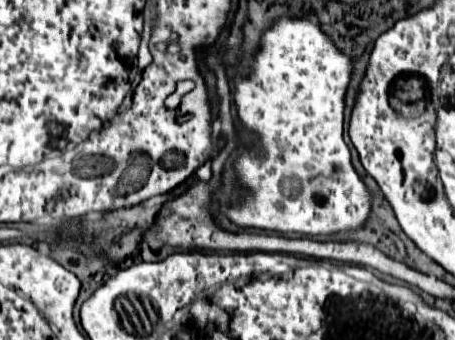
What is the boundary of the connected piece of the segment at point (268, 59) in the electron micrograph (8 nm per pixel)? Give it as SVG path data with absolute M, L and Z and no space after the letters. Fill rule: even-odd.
M280 18L280 20L274 22L274 26L268 32L264 32L264 36L262 36L262 48L260 48L260 52L254 58L252 76L250 78L236 78L236 106L238 106L238 116L244 122L246 128L250 128L250 130L254 130L254 132L260 134L260 138L262 138L262 154L258 156L256 152L246 150L236 160L238 180L240 180L240 184L244 184L248 188L248 196L238 206L222 208L222 214L226 218L230 218L232 222L236 222L238 226L244 226L244 228L272 230L272 232L282 232L282 234L296 232L296 234L304 234L304 236L332 234L332 232L340 232L340 230L356 230L356 228L364 226L364 222L370 216L370 194L368 194L364 182L360 180L360 176L356 174L356 170L352 168L350 150L348 150L348 146L346 146L346 142L342 138L342 132L344 132L344 128L342 128L344 126L344 94L346 94L346 88L348 88L350 76L352 76L352 60L350 60L350 56L342 54L332 44L332 40L326 34L322 34L322 30L320 30L318 24L314 24L314 22L306 20L306 18Z

